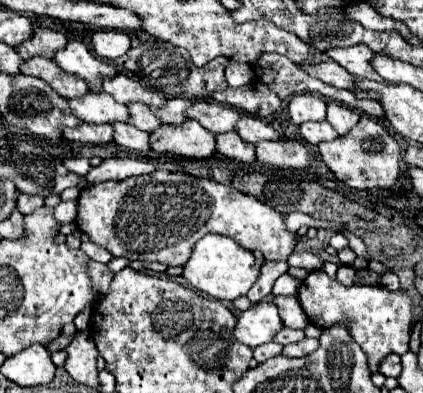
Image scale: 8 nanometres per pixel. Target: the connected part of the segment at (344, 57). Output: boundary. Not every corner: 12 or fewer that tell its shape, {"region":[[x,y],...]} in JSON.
{"region":[[365,44],[329,48],[327,56],[355,76],[381,80]]}

